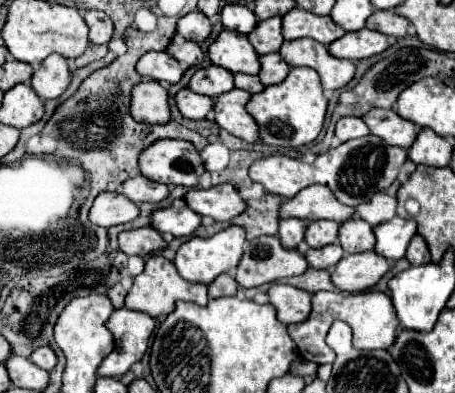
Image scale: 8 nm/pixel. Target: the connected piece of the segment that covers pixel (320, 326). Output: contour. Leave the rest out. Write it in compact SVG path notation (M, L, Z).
M317 291L313 293L311 303L313 303L311 315L303 323L295 323L287 327L291 339L297 345L299 357L305 361L313 361L317 365L333 361L333 353L331 353L331 347L325 343L325 337L327 337L331 323L337 319L345 321L353 329L353 347L363 349L363 351L387 349L399 333L399 319L397 319L395 307L385 293L363 291L363 293L341 295L337 291Z

